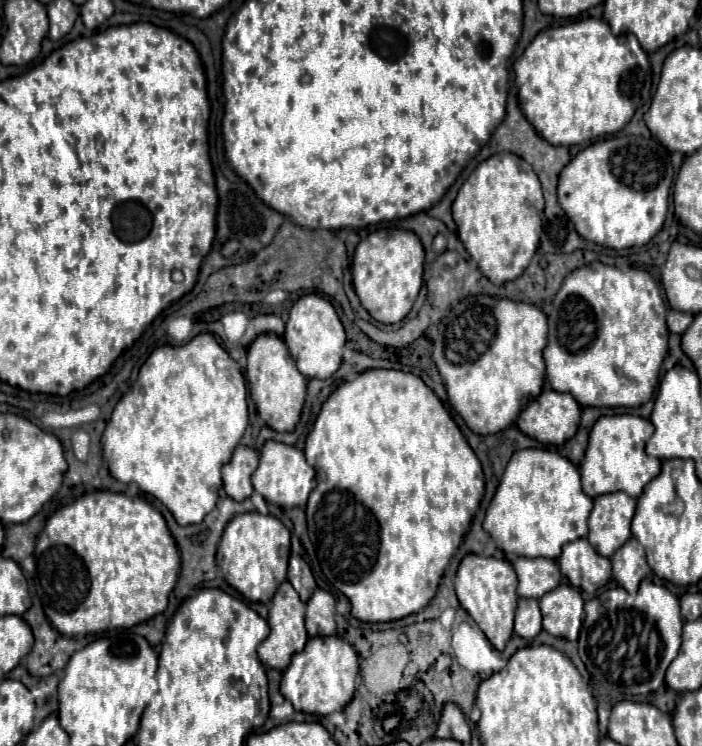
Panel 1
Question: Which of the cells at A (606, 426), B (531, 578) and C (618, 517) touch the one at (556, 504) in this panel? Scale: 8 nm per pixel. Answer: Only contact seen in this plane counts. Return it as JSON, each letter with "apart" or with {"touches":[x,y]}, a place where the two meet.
{"A":{"touches":[581,485]},"B":{"touches":[536,556]},"C":{"touches":[588,517]}}

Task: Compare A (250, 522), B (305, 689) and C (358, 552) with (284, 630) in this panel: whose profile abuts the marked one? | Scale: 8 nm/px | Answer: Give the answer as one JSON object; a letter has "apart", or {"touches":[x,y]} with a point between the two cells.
{"A":{"touches":[275,591]},"B":{"touches":[295,654]},"C":"apart"}

